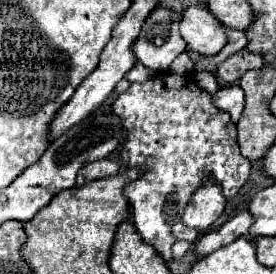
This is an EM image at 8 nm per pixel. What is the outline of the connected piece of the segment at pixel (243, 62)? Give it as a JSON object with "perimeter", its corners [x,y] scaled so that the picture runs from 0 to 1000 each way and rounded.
{"perimeter":[[[862,190],[841,212],[826,212],[826,226],[797,234],[797,255],[783,255],[783,277],[812,307],[862,307],[877,270],[913,255],[913,248],[942,248],[942,197]]]}

